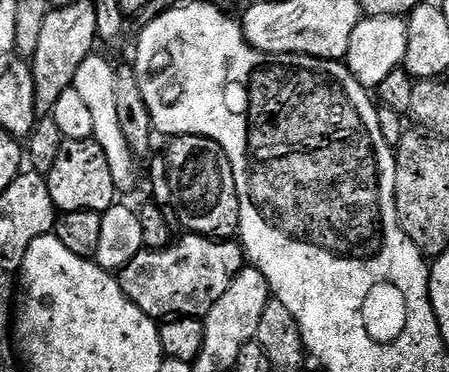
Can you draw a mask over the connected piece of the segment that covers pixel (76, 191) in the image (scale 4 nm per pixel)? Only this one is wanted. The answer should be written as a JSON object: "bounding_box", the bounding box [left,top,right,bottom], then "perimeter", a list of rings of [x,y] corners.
{"bounding_box":[46,139,118,214],"perimeter":[[[65,139],[58,151],[58,159],[54,159],[54,167],[46,174],[50,199],[60,213],[70,211],[94,211],[104,214],[118,201],[118,190],[114,183],[114,175],[110,175],[110,163],[106,159],[106,151],[94,139]]]}

